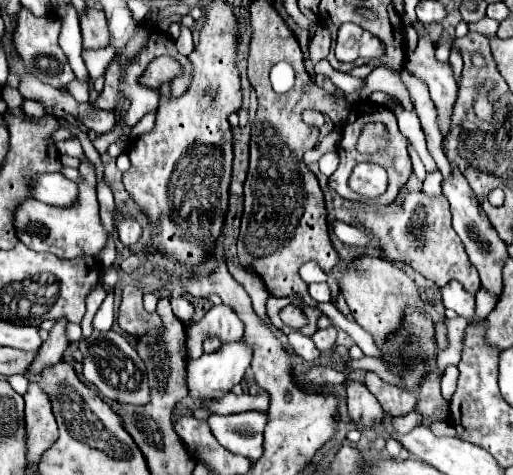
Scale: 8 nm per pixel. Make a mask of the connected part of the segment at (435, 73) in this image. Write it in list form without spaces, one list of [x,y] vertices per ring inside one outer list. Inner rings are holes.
[[[417,19],[412,22],[412,26],[419,35],[419,41],[417,49],[407,57],[405,67],[427,83],[431,99],[435,101],[439,111],[439,129],[443,135],[447,135],[451,121],[451,107],[457,95],[453,67],[451,63],[443,63],[435,57],[435,46],[426,39],[425,28]]]

